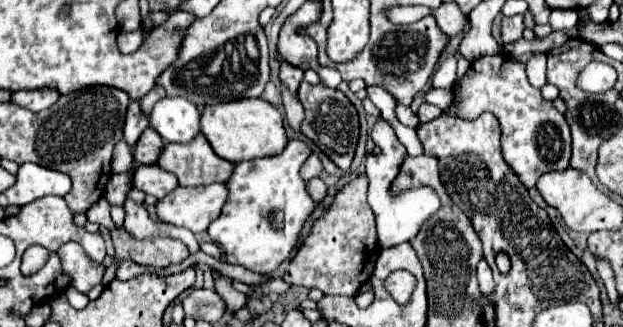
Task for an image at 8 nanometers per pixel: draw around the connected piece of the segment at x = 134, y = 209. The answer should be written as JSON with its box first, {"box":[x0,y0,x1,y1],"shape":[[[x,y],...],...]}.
{"box":[125,201,200,254],"shape":[[[125,201],[125,229],[133,239],[155,239],[155,237],[173,237],[179,239],[187,245],[190,254],[196,254],[200,251],[200,246],[195,239],[195,235],[189,229],[181,229],[175,225],[161,223],[157,225],[147,217],[147,211],[133,201]]]}

